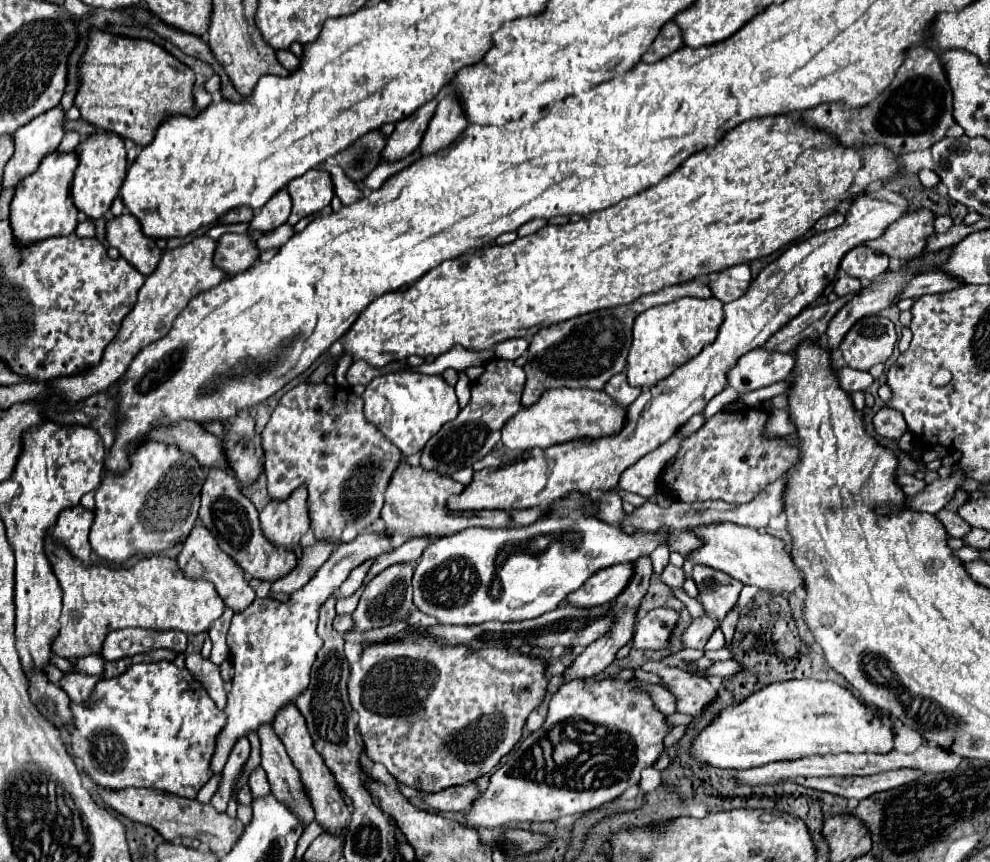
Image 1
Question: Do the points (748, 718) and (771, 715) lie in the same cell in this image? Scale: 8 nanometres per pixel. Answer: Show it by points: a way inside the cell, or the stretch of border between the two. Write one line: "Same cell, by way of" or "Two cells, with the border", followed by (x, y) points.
Same cell, by way of (759, 716)

